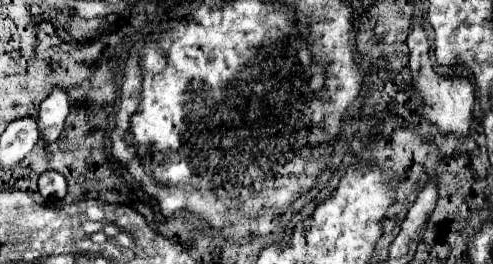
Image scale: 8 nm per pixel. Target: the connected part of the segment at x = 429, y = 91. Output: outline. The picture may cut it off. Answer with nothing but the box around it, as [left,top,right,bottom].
[406,18,474,140]

